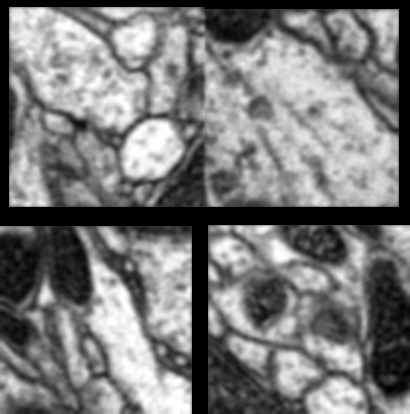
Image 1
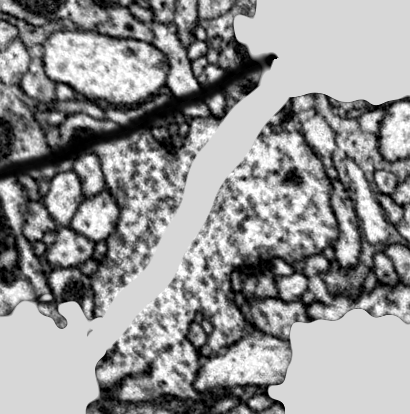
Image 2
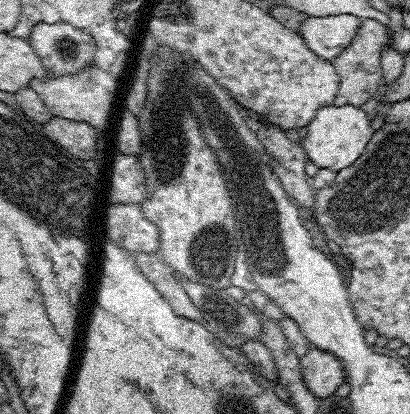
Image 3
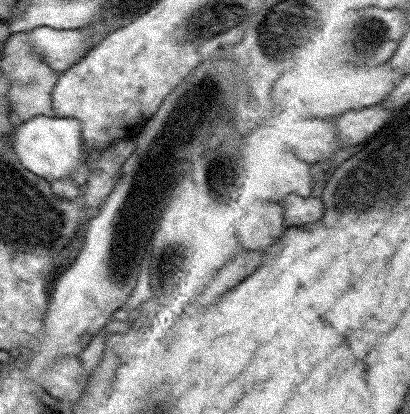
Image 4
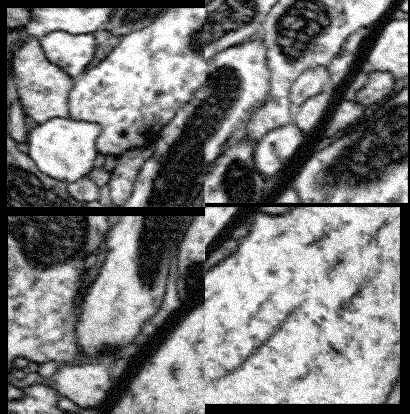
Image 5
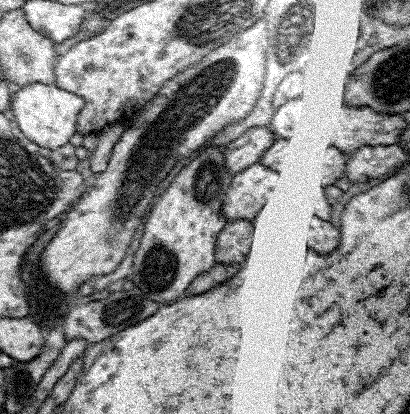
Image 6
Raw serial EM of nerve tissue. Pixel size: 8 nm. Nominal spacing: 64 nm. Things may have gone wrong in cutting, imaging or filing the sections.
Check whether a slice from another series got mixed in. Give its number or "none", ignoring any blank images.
2

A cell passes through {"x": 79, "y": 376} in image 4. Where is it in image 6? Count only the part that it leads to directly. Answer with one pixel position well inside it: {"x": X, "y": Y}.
{"x": 21, "y": 340}

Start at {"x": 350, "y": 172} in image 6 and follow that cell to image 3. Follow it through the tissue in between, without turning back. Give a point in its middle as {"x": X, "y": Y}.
{"x": 77, "y": 139}

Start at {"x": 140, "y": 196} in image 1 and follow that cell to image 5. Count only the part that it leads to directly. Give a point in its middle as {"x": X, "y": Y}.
{"x": 85, "y": 191}

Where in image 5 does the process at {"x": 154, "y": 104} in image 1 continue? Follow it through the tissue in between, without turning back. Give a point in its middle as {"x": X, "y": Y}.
{"x": 43, "y": 88}

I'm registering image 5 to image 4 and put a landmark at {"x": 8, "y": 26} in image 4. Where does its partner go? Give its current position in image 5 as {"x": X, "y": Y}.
{"x": 27, "y": 29}

